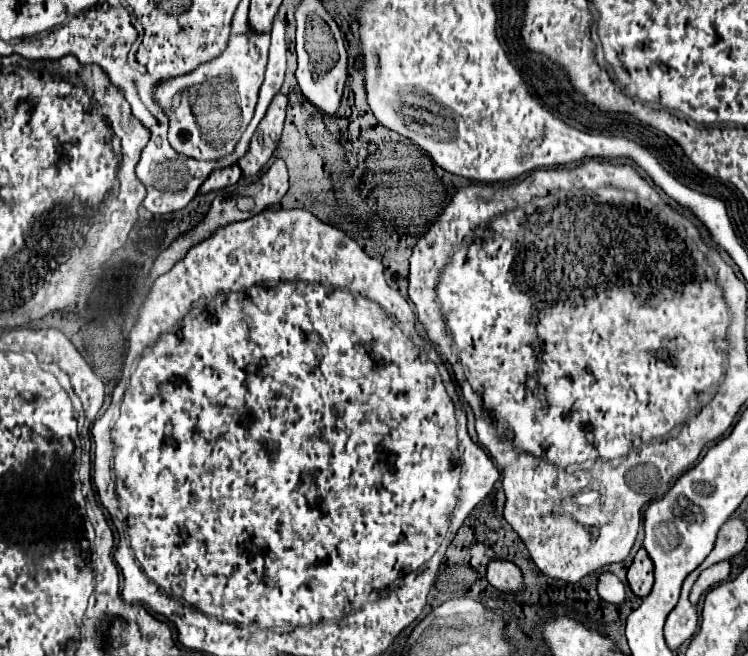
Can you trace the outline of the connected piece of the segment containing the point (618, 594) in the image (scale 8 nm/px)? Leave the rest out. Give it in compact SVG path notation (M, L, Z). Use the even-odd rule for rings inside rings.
M604 573L598 579L598 595L608 603L624 603L626 601L626 585L612 573Z

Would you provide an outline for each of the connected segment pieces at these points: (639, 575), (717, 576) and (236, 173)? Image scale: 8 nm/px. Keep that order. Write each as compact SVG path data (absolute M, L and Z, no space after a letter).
M638 549L630 569L628 569L628 583L630 589L638 595L638 597L646 597L652 591L654 585L654 563L648 557L648 553L644 549Z
M720 561L718 565L712 565L712 567L704 569L704 571L700 573L700 577L696 579L692 591L690 591L690 601L696 605L702 593L706 593L706 591L712 589L714 585L718 585L718 583L722 583L722 581L728 579L730 569L732 569L730 561Z
M236 163L234 165L228 165L228 167L222 167L222 169L216 169L202 183L200 193L208 193L208 191L214 191L214 189L222 189L222 187L234 185L240 179L240 175L242 175L242 171L240 171L240 167Z

